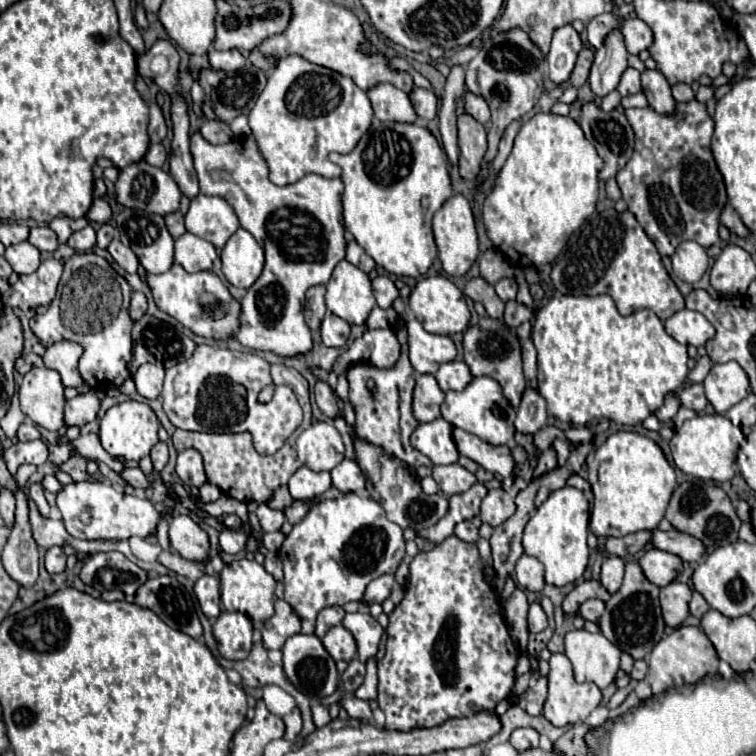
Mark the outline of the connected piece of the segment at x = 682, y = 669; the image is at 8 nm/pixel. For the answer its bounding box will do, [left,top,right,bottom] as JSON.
[646,627,718,695]

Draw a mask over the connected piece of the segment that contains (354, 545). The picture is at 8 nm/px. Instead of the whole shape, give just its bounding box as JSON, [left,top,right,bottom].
[278,493,406,621]

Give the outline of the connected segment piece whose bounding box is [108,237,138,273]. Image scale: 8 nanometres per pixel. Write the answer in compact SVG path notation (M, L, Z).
M118 237L108 245L108 253L112 255L112 259L114 259L126 273L136 273L136 271L138 271L138 259L136 259L134 251L132 251L130 247L122 245Z

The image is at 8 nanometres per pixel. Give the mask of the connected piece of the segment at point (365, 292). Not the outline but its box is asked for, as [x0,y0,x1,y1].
[326,261,374,325]

